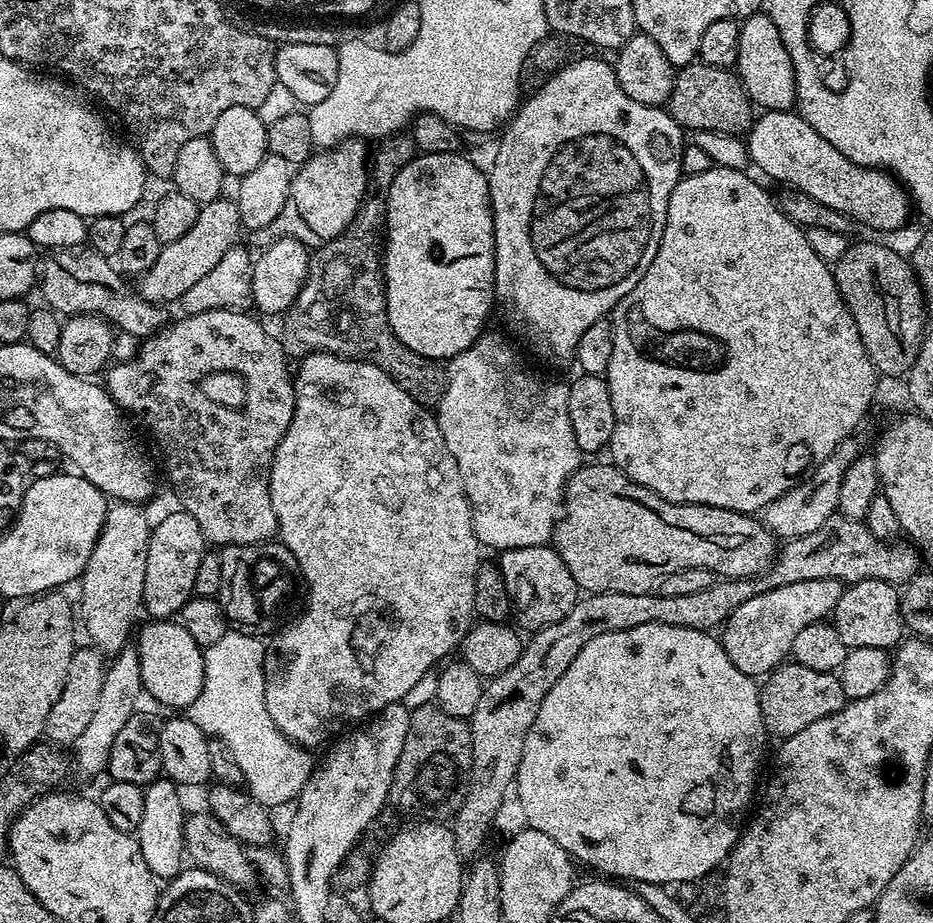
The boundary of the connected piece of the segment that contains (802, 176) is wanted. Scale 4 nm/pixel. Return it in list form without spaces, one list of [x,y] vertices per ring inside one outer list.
[[[795,111],[757,115],[746,133],[746,143],[749,161],[757,164],[770,179],[788,184],[784,186],[802,194],[810,194],[810,198],[822,202],[822,206],[847,214],[857,225],[865,224],[876,232],[896,232],[908,220],[910,197],[891,172],[850,162],[842,150],[834,150],[834,146]]]

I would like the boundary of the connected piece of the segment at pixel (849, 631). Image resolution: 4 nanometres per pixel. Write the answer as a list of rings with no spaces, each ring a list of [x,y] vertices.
[[[863,580],[847,585],[830,617],[830,623],[838,630],[838,638],[842,638],[847,648],[874,646],[885,650],[895,649],[906,632],[904,616],[900,612],[900,593],[897,585],[881,580]]]

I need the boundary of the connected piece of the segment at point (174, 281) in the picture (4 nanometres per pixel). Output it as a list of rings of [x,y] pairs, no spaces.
[[[221,198],[203,205],[194,226],[190,226],[182,238],[163,245],[158,262],[154,262],[154,266],[138,278],[139,295],[151,304],[163,306],[170,305],[171,300],[172,303],[179,301],[180,296],[186,294],[190,286],[195,286],[217,264],[222,254],[237,243],[239,232],[242,232],[242,225],[235,199]]]

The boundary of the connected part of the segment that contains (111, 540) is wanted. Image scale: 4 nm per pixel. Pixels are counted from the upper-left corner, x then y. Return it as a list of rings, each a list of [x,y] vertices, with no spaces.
[[[123,502],[113,503],[109,507],[102,530],[98,534],[98,542],[90,554],[90,562],[86,562],[78,581],[79,623],[84,623],[84,628],[92,639],[89,641],[105,654],[115,654],[126,647],[138,624],[136,615],[142,612],[146,550],[150,546],[152,533],[152,524],[144,510],[141,505]]]

